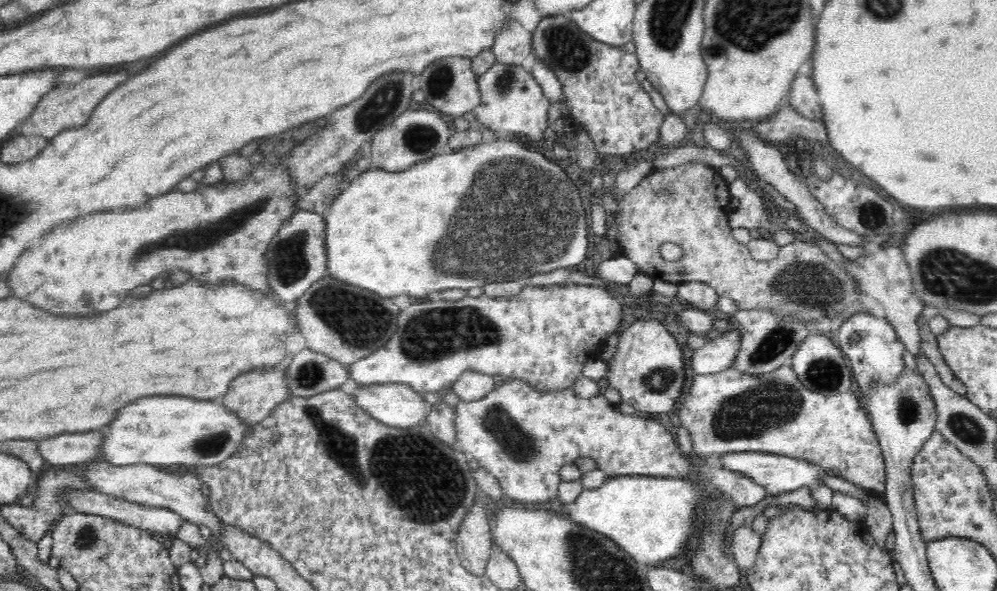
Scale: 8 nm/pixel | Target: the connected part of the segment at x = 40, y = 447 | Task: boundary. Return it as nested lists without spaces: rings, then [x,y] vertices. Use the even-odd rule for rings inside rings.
[[[103,429],[83,433],[64,433],[37,441],[37,453],[50,465],[96,461],[103,441]]]

